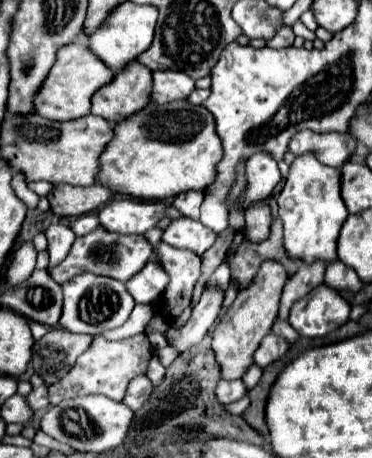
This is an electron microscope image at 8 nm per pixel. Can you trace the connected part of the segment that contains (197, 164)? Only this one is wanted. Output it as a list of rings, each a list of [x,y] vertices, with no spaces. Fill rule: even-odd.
[[[174,100],[172,104],[150,104],[134,116],[114,126],[114,142],[102,152],[102,174],[98,182],[112,192],[128,194],[140,200],[172,200],[184,190],[204,190],[216,180],[216,166],[222,160],[222,140],[216,134],[214,116],[188,100]]]

